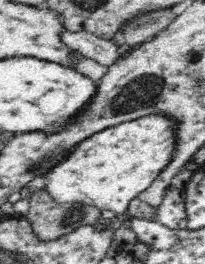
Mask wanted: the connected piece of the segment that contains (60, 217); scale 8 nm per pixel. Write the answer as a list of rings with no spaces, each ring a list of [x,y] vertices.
[[[38,189],[30,196],[30,210],[24,217],[30,221],[30,230],[35,238],[46,243],[84,226],[94,224],[101,212],[94,206],[84,204],[58,204]]]

